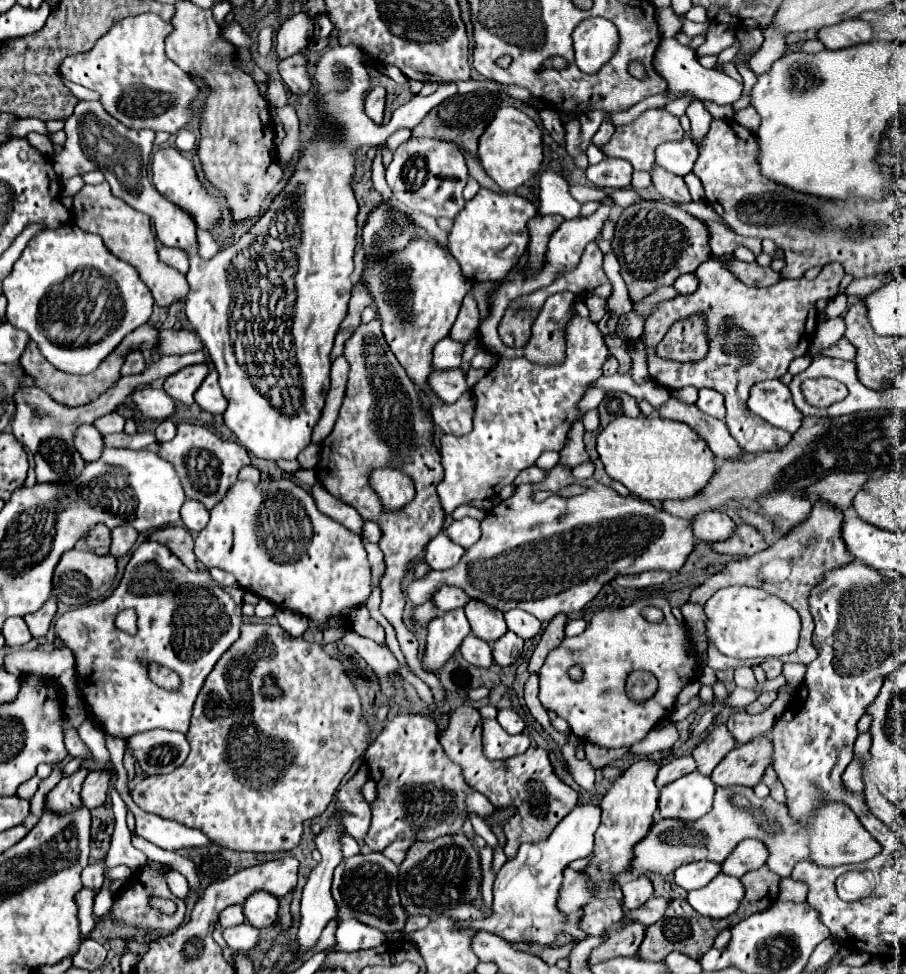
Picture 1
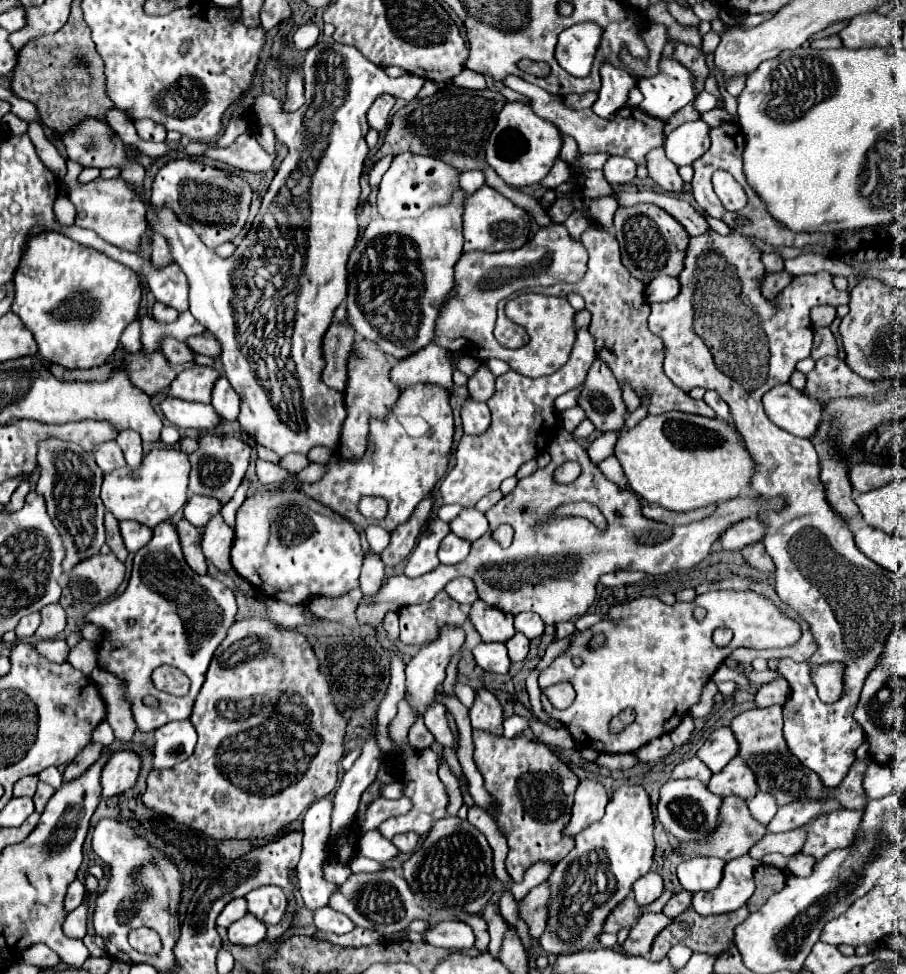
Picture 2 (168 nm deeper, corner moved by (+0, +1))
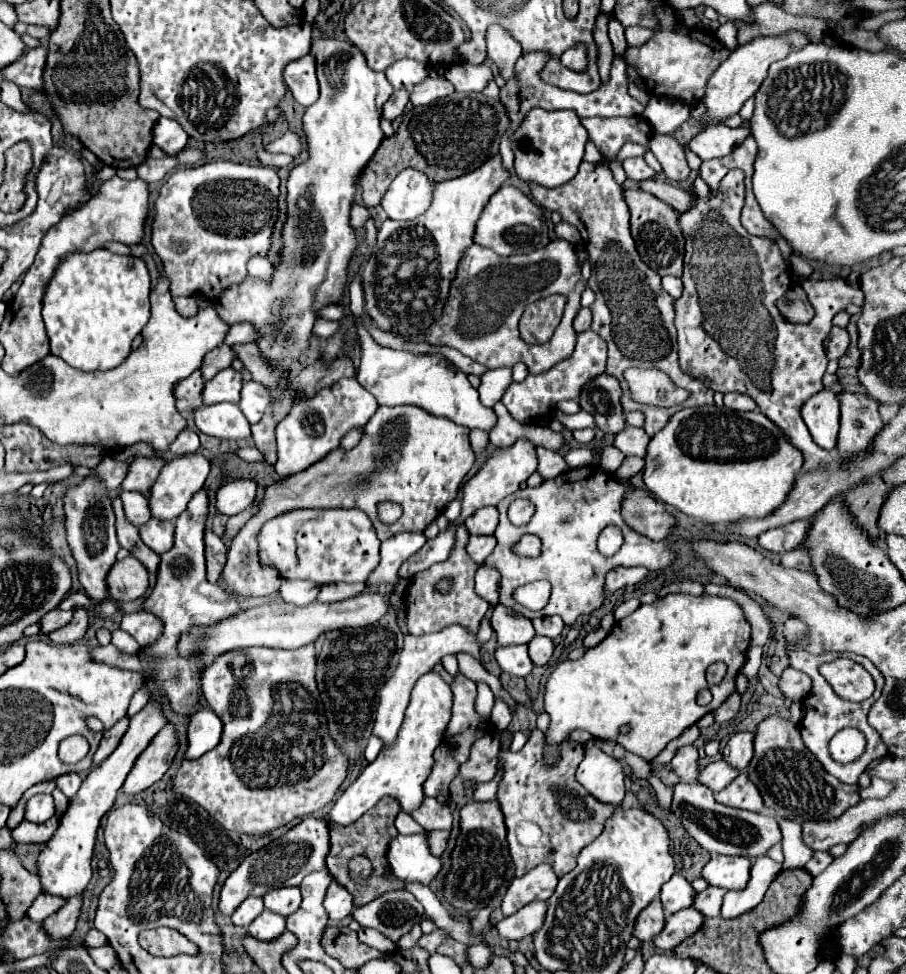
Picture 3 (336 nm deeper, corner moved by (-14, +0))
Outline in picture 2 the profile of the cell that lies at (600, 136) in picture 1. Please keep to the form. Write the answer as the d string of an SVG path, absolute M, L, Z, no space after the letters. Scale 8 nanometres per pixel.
M604 61L600 67L600 79L602 87L598 91L598 101L592 105L592 109L600 117L612 117L618 109L626 105L628 91L636 87L636 79L608 61Z

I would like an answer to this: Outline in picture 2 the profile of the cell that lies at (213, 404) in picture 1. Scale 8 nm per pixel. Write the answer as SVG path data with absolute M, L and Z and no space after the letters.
M220 377L216 381L216 387L212 391L212 405L216 413L226 421L236 421L240 413L240 395L232 389L226 377Z

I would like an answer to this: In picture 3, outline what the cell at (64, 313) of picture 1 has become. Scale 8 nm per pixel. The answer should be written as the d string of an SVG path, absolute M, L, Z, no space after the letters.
M104 248L94 252L70 252L54 270L42 298L42 318L50 338L50 352L76 370L108 370L118 366L130 354L132 340L150 318L150 288L148 268L136 256L118 256Z

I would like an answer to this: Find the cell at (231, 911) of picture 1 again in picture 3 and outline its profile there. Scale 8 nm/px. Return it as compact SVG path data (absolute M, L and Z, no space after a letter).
M250 896L250 898L246 898L246 900L236 908L236 912L232 914L232 922L234 922L236 926L244 926L244 928L246 928L262 910L264 910L262 898Z

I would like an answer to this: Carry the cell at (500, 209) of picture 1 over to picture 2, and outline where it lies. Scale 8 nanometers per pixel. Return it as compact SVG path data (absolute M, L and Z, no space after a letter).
M484 185L466 199L464 205L464 251L506 251L518 249L526 241L528 213L516 207L496 189Z

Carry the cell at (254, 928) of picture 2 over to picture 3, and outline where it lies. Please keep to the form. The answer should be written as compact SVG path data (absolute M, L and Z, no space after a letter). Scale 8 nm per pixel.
M264 910L250 926L248 934L256 940L276 940L286 930L286 918L280 914L274 914L270 910Z

